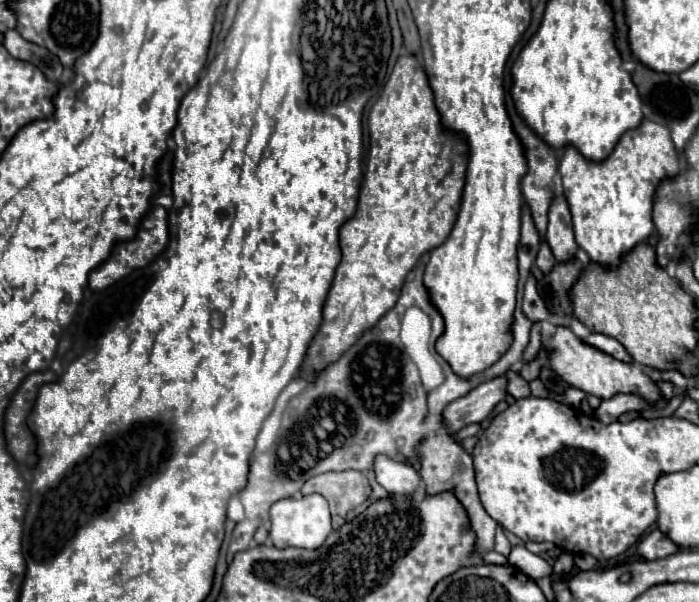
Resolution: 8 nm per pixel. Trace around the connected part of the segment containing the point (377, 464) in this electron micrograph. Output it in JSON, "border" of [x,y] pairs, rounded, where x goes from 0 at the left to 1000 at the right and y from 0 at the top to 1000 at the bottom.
{"border":[[[549,754],[535,761],[532,781],[538,787],[538,801],[561,821],[589,821],[604,801],[601,787],[587,771],[567,767]]]}

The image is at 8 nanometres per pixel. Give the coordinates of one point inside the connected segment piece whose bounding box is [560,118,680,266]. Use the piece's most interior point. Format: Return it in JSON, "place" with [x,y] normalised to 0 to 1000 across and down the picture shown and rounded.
{"place":[874,334]}

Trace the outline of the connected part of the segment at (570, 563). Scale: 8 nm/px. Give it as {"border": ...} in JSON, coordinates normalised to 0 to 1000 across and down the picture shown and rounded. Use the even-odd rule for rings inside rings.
{"border":[[[805,915],[795,929],[791,950],[800,957],[811,957],[821,940],[821,922]]]}

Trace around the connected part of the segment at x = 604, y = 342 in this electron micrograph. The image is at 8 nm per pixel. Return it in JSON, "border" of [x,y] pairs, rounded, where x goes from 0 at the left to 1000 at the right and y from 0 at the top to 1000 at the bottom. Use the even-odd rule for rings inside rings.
{"border":[[[844,555],[841,561],[835,561],[835,568],[841,568],[844,575],[850,575],[850,578],[856,578],[856,581],[861,581],[861,585],[878,591],[878,595],[887,598],[887,601],[896,601],[896,605],[904,601],[904,595],[901,595],[901,588],[893,581],[893,575],[890,575],[884,565],[873,561],[873,558]]]}

